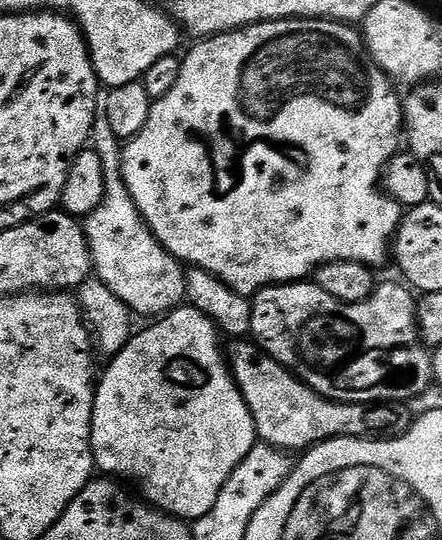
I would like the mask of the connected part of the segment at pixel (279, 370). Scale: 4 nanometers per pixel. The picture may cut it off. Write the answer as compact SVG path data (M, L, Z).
M237 339L227 349L227 364L229 372L233 375L233 382L239 387L243 399L253 416L257 428L258 438L264 444L271 445L282 451L308 451L314 445L323 441L330 441L333 437L363 437L366 439L380 439L390 441L408 433L415 417L410 406L405 403L378 403L375 405L360 405L350 401L331 401L316 393L310 385L305 384L289 369L284 369L270 353L265 352L256 341L252 339Z

